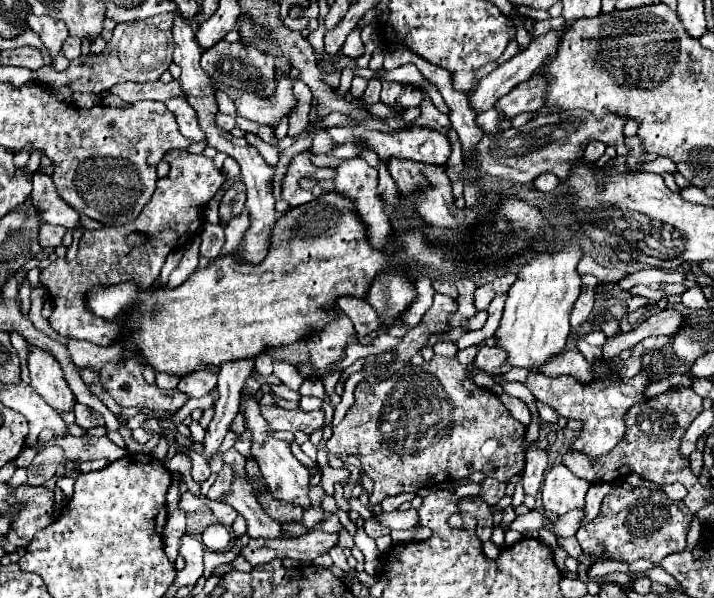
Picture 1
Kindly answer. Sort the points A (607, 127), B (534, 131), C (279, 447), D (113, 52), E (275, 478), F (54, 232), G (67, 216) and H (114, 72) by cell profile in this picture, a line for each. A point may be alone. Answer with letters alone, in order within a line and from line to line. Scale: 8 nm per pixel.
A B
C E
D H
F
G

